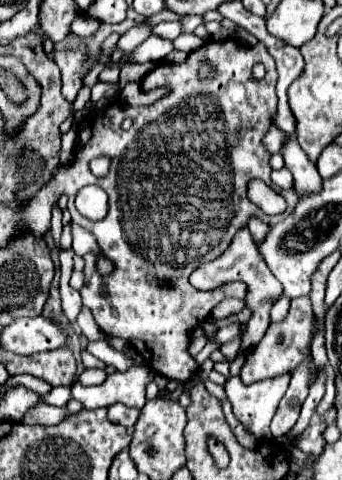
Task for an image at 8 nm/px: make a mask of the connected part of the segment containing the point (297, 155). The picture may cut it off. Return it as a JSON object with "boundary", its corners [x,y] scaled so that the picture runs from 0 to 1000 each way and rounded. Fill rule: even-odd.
{"boundary":[[[863,281],[845,285],[827,306],[822,306],[822,327],[833,340],[833,352],[851,356],[857,377],[863,377],[863,394],[874,406],[904,406],[915,398],[939,394],[939,369],[927,360],[921,340],[909,340],[898,331],[898,323],[880,315]]]}

